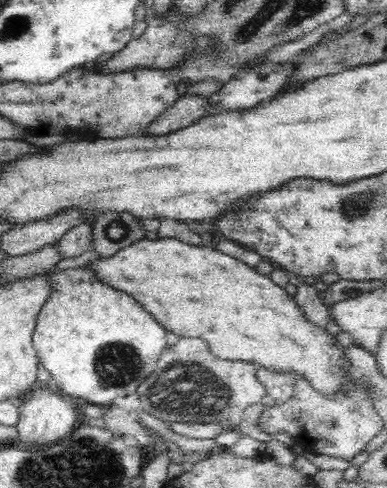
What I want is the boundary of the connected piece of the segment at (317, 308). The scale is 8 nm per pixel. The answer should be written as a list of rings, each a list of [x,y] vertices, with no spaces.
[[[300,283],[294,296],[295,302],[302,307],[304,317],[318,327],[326,327],[331,318],[331,312],[326,308],[315,285]]]

